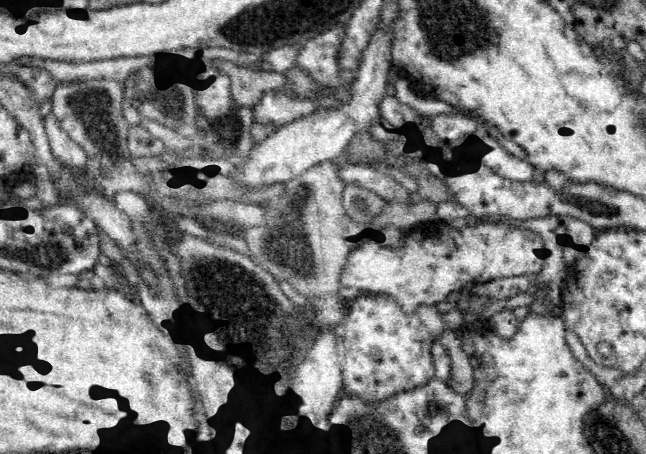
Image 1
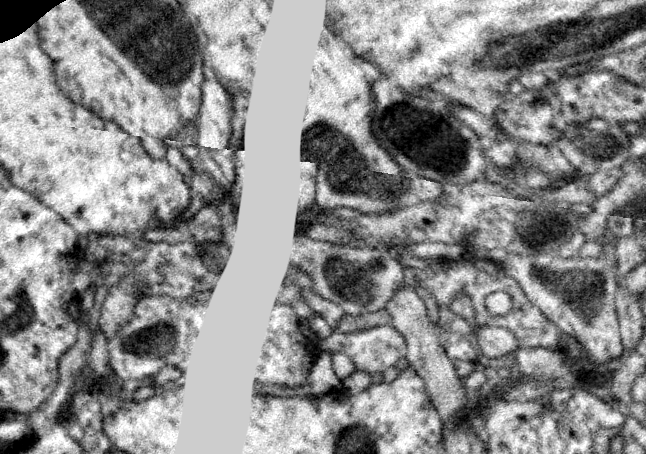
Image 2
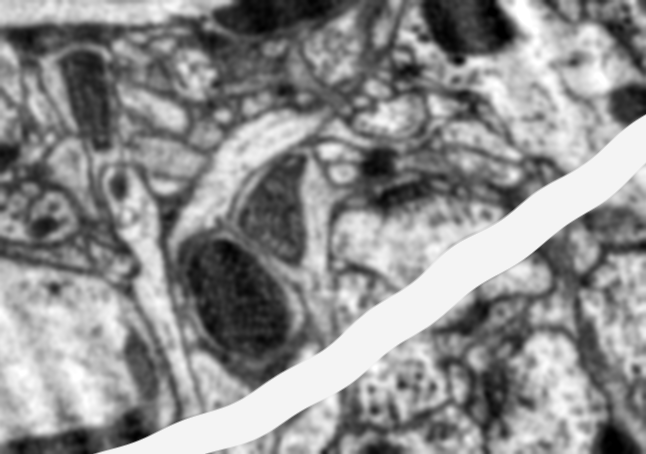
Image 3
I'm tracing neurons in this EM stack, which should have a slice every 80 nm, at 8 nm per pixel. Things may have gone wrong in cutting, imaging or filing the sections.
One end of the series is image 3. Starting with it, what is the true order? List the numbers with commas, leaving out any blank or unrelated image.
3, 1, 2

